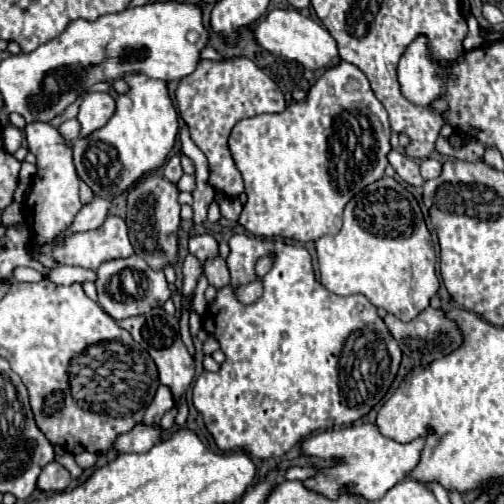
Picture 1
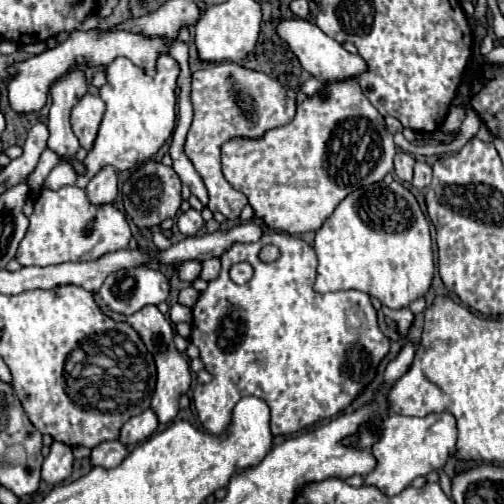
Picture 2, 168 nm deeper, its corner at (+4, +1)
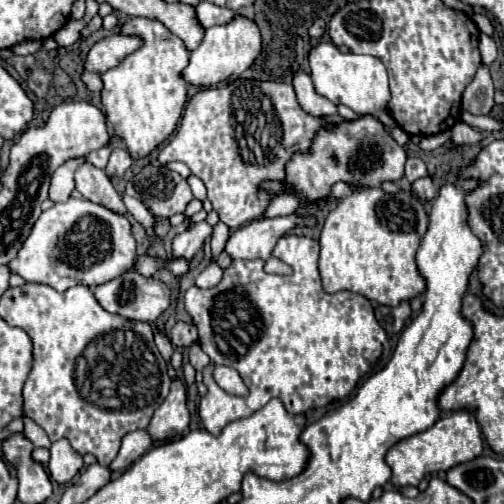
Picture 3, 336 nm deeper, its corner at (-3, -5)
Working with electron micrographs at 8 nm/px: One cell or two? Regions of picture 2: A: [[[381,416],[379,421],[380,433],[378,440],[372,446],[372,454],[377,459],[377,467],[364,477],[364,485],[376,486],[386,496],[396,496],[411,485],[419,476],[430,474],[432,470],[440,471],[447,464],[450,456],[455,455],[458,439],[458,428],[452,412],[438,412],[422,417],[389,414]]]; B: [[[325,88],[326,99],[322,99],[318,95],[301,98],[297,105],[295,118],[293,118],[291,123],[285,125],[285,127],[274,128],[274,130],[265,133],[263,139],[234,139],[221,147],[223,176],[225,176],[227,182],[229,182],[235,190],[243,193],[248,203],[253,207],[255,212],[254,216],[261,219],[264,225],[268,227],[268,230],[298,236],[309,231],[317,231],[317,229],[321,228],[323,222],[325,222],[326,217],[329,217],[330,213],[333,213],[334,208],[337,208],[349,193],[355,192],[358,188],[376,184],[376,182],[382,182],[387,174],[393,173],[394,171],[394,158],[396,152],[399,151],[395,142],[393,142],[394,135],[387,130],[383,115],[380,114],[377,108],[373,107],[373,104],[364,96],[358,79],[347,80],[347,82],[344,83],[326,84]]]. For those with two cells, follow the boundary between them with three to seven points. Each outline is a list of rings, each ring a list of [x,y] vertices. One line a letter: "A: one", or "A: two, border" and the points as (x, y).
A: one
B: one

